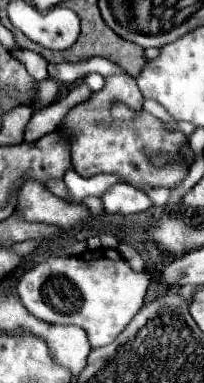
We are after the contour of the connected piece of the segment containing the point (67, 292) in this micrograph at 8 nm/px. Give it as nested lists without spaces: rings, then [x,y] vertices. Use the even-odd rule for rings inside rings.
[[[101,247],[73,257],[47,257],[23,271],[17,293],[25,307],[47,323],[71,323],[87,333],[91,347],[109,345],[143,307],[151,275],[133,271],[117,249]]]

